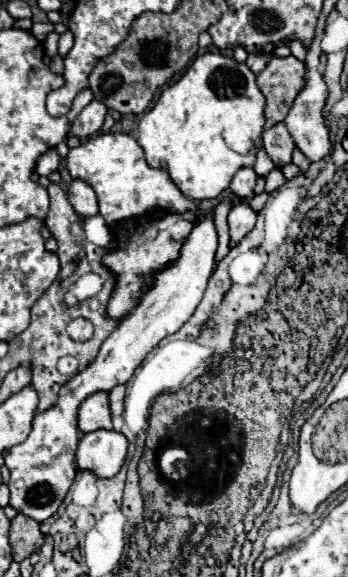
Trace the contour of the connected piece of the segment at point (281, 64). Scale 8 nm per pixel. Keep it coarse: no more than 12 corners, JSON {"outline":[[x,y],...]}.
{"outline":[[272,57],[258,73],[264,129],[286,117],[306,85],[304,61]]}

